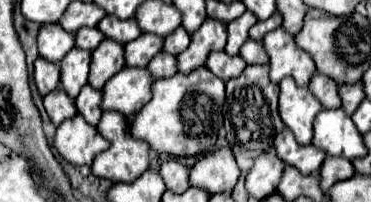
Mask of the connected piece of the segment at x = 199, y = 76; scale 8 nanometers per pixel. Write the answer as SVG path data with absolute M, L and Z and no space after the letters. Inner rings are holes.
M205 66L191 74L177 72L171 78L159 78L153 82L153 98L135 114L131 122L131 134L161 154L169 156L195 156L215 146L217 128L215 120L225 102L225 84L215 78Z

